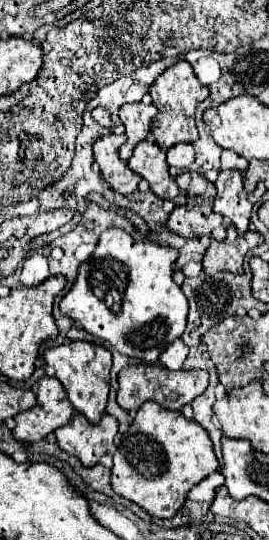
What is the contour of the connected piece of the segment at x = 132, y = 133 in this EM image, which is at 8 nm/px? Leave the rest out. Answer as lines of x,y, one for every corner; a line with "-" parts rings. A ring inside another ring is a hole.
125,104
119,108
119,118
125,126
125,134
127,134
127,142
119,148
119,156
123,162
127,162
131,158
133,148
147,138
149,128
153,118
157,116
157,108
153,104

